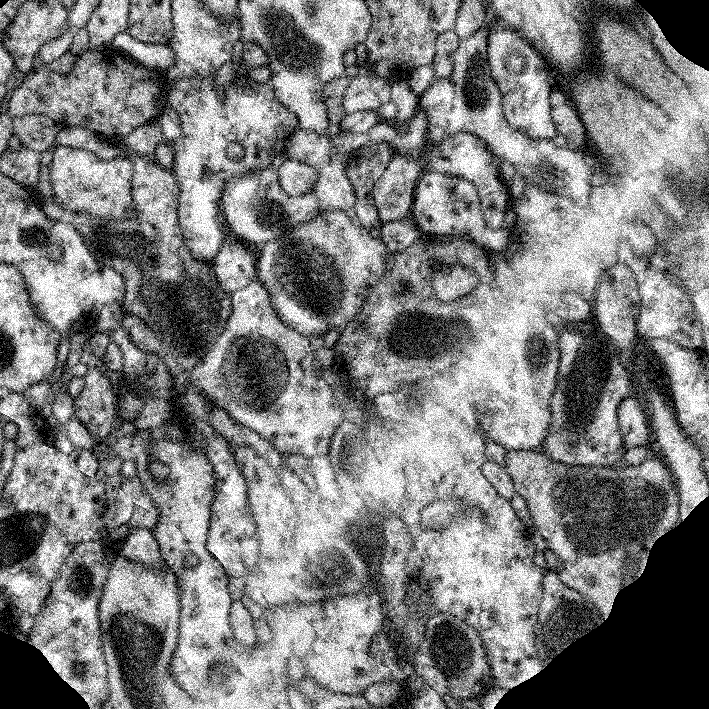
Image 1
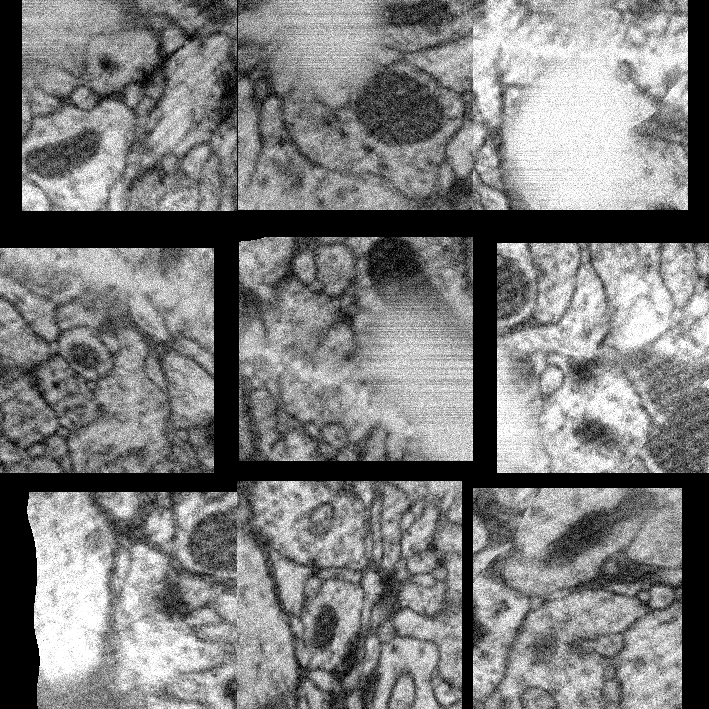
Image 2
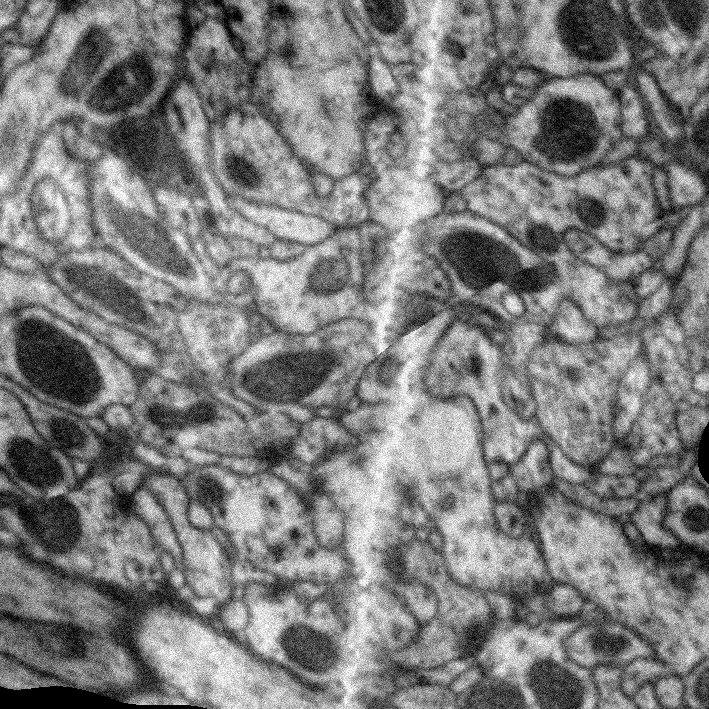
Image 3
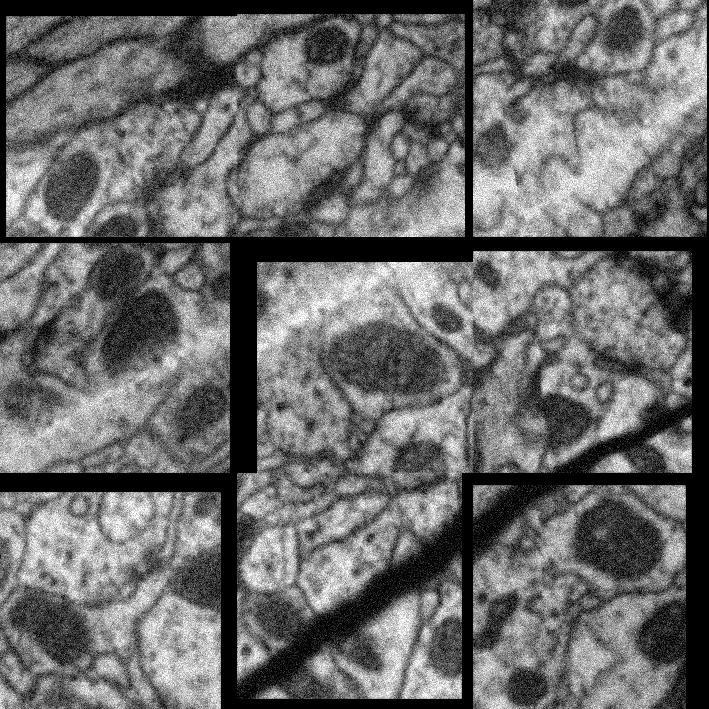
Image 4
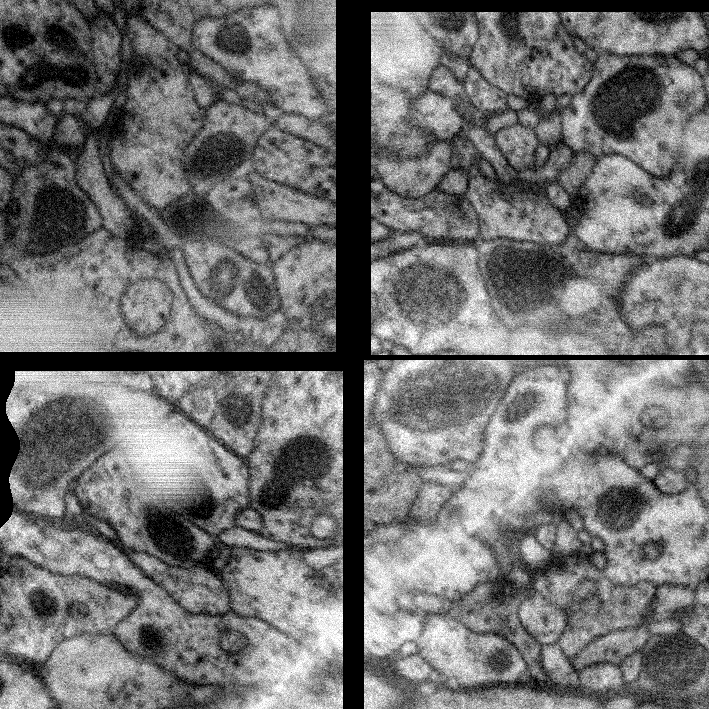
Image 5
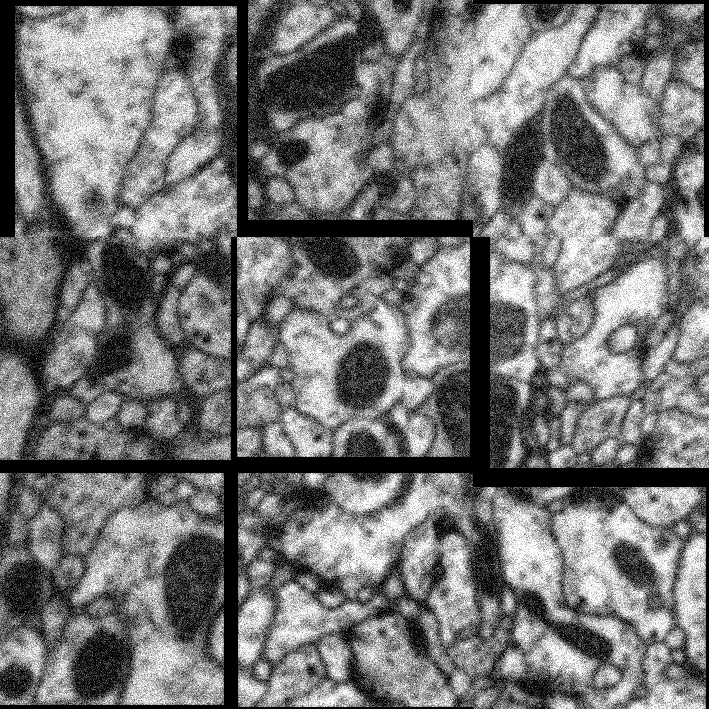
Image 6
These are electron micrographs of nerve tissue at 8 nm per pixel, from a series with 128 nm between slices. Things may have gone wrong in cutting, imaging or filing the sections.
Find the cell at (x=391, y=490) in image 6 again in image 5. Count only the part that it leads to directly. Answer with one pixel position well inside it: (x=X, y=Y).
(x=537, y=396)

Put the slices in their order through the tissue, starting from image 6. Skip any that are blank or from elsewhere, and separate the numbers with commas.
6, 1, 5, 4, 3, 2

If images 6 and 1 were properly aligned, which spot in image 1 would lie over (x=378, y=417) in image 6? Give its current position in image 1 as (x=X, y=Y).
(x=264, y=241)

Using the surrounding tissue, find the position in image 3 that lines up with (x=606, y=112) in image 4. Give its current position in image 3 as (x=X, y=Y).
(x=570, y=569)

